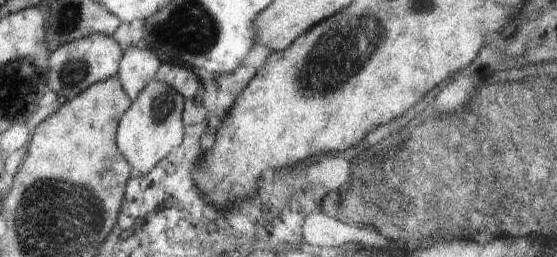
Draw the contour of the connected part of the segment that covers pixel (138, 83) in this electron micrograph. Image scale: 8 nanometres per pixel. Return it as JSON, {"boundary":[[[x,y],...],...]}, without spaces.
{"boundary":[[[140,44],[131,45],[119,60],[116,77],[133,102],[144,87],[155,80],[162,61],[156,52]]]}

